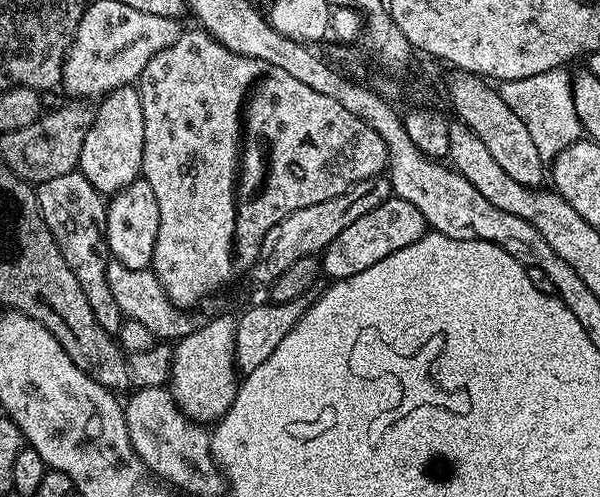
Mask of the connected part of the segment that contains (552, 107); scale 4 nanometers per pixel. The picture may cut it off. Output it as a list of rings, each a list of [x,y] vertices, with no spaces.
[[[566,68],[544,70],[544,74],[532,74],[532,78],[512,78],[497,85],[500,98],[508,102],[508,110],[524,122],[528,134],[544,162],[553,162],[568,146],[583,139],[582,123],[576,114],[576,102],[572,98],[574,81]]]

